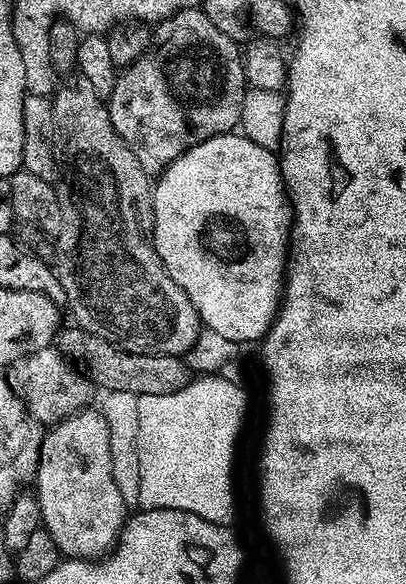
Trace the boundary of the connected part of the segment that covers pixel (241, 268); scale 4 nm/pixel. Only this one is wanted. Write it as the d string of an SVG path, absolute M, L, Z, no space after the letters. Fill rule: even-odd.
M241 133L214 135L208 141L188 149L179 159L168 164L166 170L157 176L152 194L154 197L154 252L160 257L166 274L176 281L176 285L180 285L180 289L184 289L184 293L188 293L188 301L192 301L192 305L198 310L203 324L209 330L220 333L239 345L250 343L253 339L261 340L274 324L282 302L292 226L292 208L286 194L286 184L282 181L279 156L271 148L256 145L256 141L247 139Z

